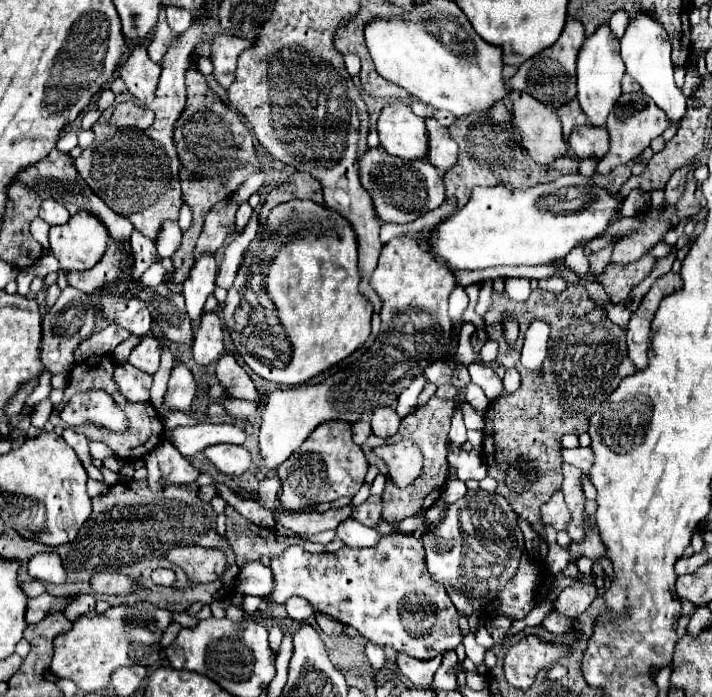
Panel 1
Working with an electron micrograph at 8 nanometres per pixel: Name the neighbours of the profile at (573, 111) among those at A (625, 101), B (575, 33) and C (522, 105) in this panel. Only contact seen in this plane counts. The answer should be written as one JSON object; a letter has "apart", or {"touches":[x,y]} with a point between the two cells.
{"A":"apart","B":{"touches":[565,103]},"C":{"touches":[561,127]}}

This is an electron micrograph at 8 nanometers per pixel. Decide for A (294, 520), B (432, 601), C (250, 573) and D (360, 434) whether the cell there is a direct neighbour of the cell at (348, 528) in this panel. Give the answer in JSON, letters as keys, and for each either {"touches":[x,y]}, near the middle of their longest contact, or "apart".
{"A":{"touches":[342,520]},"B":{"touches":[365,547]},"C":"apart","D":"apart"}

